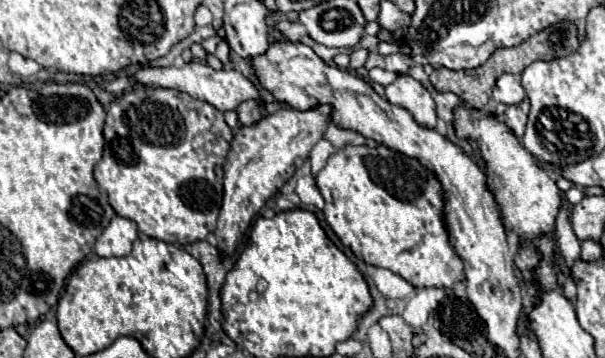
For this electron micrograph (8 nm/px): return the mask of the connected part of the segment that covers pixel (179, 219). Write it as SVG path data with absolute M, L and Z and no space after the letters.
M134 86L130 92L124 92L120 98L116 98L110 108L108 108L108 116L106 116L106 124L104 124L104 138L106 138L106 146L104 146L104 156L102 160L96 164L94 168L94 178L98 182L98 186L108 194L110 198L110 206L116 210L118 216L128 218L132 222L138 224L138 230L150 238L156 240L164 240L164 242L172 242L176 246L186 246L198 240L206 240L208 234L214 232L216 228L216 218L220 212L220 202L222 202L222 194L224 194L224 162L226 162L226 154L230 150L232 144L232 130L230 126L224 122L224 114L220 110L216 110L214 106L210 106L208 102L200 102L196 98L192 98L190 94L184 94L180 90L170 90L170 88L152 88L152 86Z

